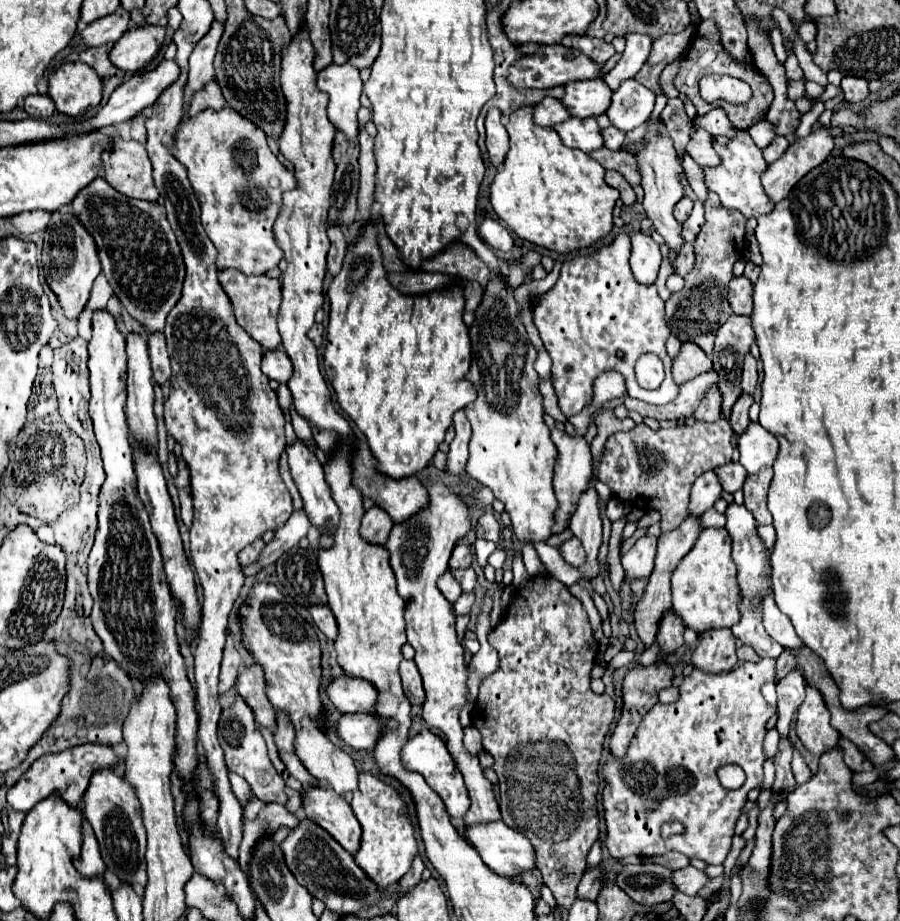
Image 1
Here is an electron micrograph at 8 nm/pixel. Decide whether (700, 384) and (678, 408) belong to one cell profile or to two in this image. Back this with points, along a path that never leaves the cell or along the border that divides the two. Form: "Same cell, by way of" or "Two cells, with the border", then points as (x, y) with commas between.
Same cell, by way of (691, 399)

